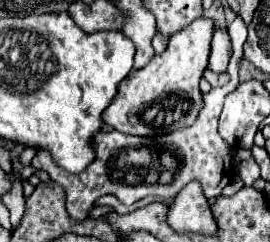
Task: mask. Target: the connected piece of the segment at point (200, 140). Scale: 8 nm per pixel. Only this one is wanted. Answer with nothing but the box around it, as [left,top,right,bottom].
[33,17,247,221]

